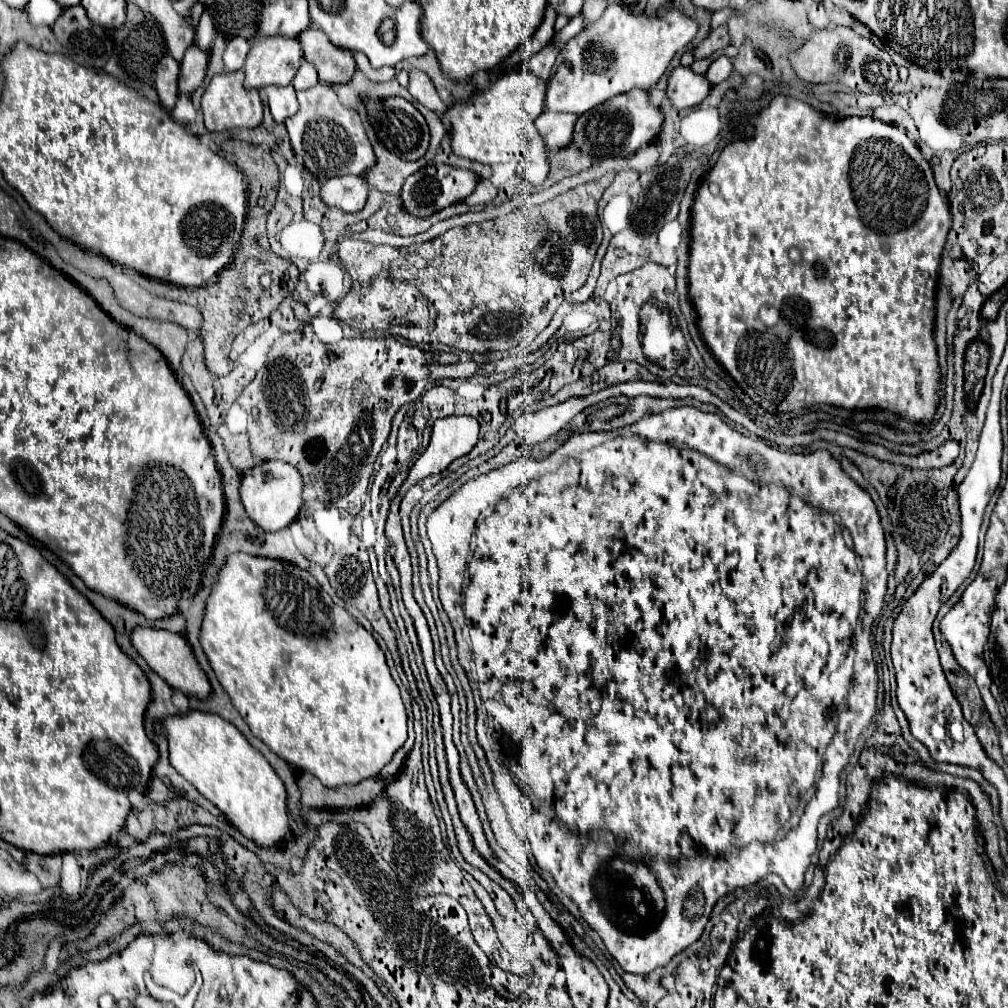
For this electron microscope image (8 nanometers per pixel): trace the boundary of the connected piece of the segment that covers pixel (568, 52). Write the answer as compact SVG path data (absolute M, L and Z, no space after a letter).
M611 5L599 21L583 29L563 49L561 63L547 85L545 111L583 115L595 105L629 89L639 87L649 91L665 73L675 53L683 49L695 33L697 23L677 9L649 19L645 15L625 13L619 5Z

